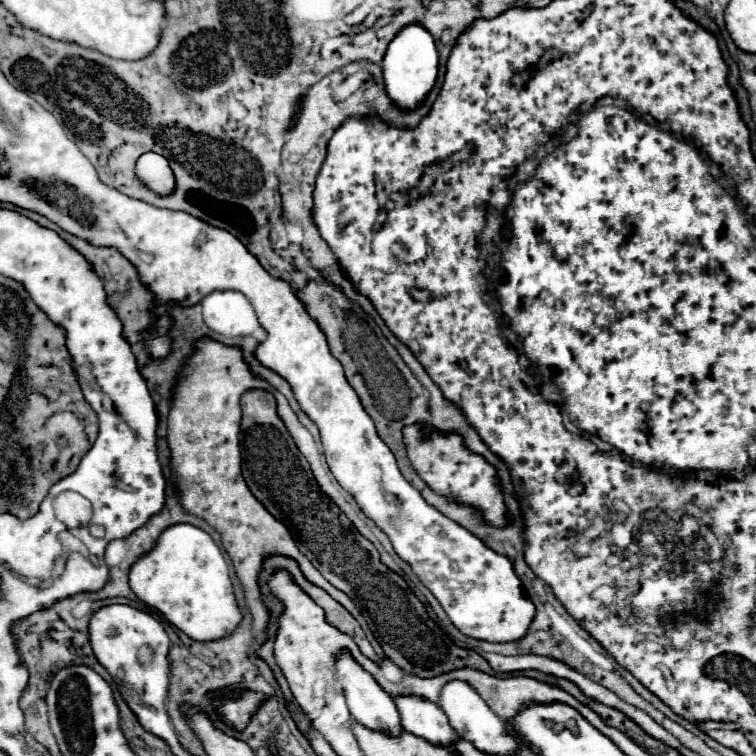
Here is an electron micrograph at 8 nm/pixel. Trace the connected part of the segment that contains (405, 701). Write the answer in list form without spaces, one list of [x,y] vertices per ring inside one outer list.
[[[399,694],[393,702],[401,714],[403,730],[443,746],[451,746],[457,740],[457,732],[449,726],[447,716],[435,702],[417,694]]]

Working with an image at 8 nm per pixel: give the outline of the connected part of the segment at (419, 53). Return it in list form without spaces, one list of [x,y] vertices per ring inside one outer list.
[[[411,24],[405,26],[389,44],[385,58],[381,62],[383,68],[383,78],[385,78],[385,92],[389,94],[389,98],[393,98],[393,104],[401,110],[417,110],[429,90],[433,88],[435,80],[437,80],[437,46],[433,36],[419,24]]]

